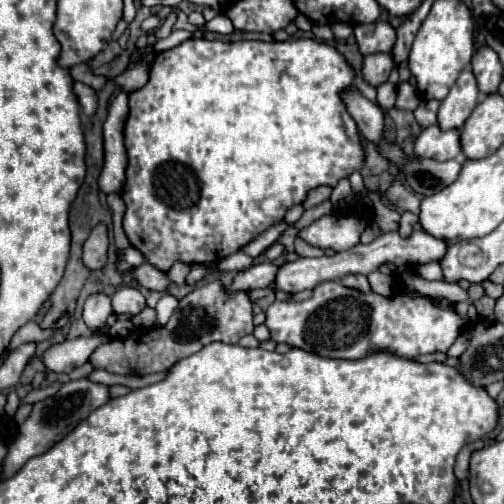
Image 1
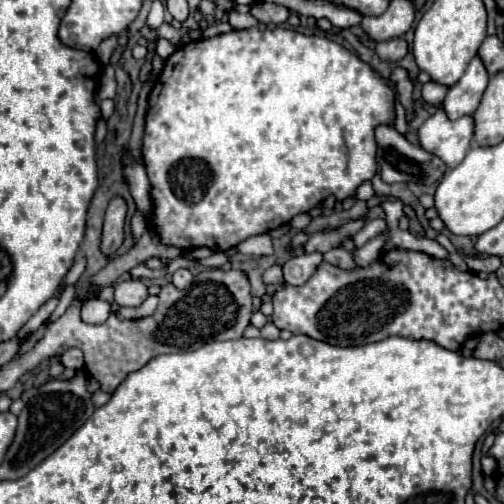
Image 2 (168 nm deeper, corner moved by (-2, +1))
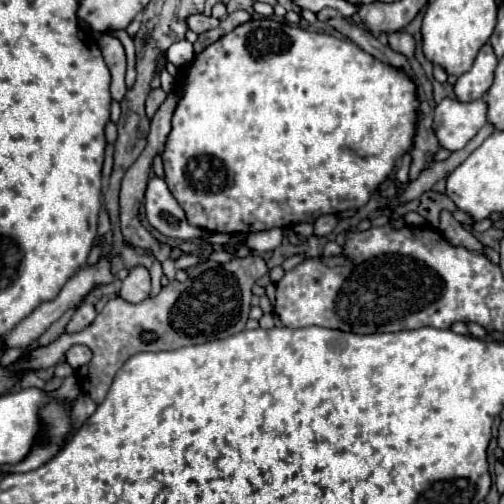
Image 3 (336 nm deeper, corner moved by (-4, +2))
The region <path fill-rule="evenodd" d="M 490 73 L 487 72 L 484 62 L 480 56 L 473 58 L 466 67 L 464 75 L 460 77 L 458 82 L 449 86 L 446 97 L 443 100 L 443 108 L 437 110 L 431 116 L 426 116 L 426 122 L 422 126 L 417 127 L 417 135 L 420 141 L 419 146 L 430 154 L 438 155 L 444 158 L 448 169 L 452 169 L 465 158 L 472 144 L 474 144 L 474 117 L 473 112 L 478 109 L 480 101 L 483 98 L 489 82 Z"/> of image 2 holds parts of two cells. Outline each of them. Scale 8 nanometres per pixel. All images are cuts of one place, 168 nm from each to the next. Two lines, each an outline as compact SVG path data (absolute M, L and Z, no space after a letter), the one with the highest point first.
M476 55L458 82L449 86L443 100L443 109L450 119L473 114L478 109L488 86L489 75L484 62Z
M437 108L426 119L420 128L416 128L419 146L444 158L448 169L458 166L474 144L473 114L450 119L443 108Z

